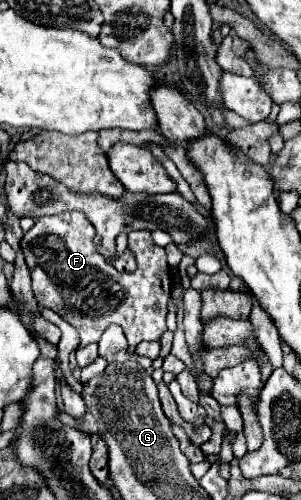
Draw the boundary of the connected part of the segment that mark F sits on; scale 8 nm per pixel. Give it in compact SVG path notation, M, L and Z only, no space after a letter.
M80 212L42 216L24 234L20 246L32 274L32 292L42 308L50 308L72 324L82 344L98 342L110 324L122 326L130 346L142 340L160 340L166 328L172 290L164 248L156 246L148 230L130 232L128 248L136 254L138 270L118 274L94 246L94 226Z

